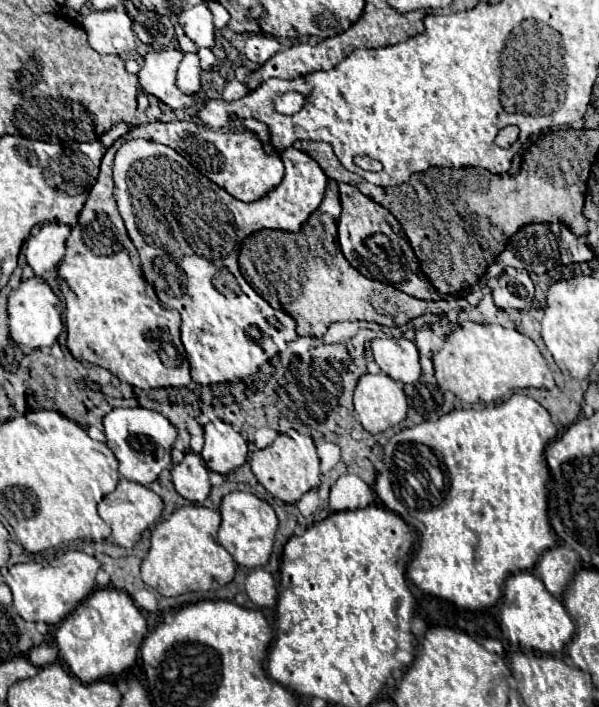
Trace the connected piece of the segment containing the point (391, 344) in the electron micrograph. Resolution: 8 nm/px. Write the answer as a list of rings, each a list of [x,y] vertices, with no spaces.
[[[374,339],[372,353],[380,369],[396,381],[416,383],[422,375],[418,347],[408,339]]]

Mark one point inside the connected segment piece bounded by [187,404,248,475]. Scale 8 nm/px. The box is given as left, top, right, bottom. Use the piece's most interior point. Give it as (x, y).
(225, 449)

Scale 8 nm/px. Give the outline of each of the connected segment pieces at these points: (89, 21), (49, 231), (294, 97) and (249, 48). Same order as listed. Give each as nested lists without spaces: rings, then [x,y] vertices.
[[[108,9],[92,11],[82,17],[82,27],[88,33],[88,43],[98,53],[128,55],[136,47],[136,33],[126,11]]]
[[[48,223],[26,241],[26,265],[32,267],[34,277],[42,277],[54,269],[64,257],[64,241],[70,229],[62,223]]]
[[[284,93],[274,99],[274,109],[282,115],[296,115],[304,107],[304,97],[300,93]]]
[[[254,35],[246,41],[244,55],[252,63],[266,63],[278,49],[280,49],[280,43],[276,39],[266,37],[266,35]]]

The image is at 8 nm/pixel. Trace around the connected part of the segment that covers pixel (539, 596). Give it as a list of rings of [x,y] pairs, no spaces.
[[[516,573],[506,579],[500,623],[503,634],[512,644],[540,653],[560,653],[574,635],[574,623],[562,603],[532,573]]]

